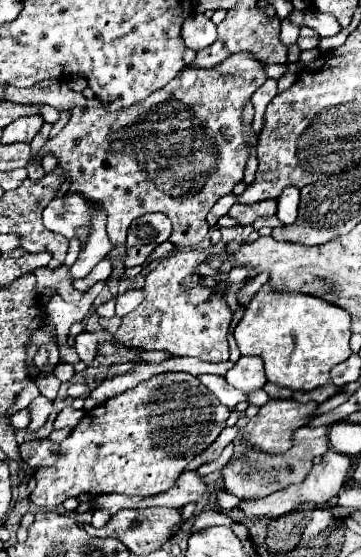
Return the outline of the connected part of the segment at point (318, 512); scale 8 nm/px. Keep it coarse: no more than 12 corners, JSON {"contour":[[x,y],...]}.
{"contour":[[315,509],[303,535],[315,537],[335,523],[331,509]]}

